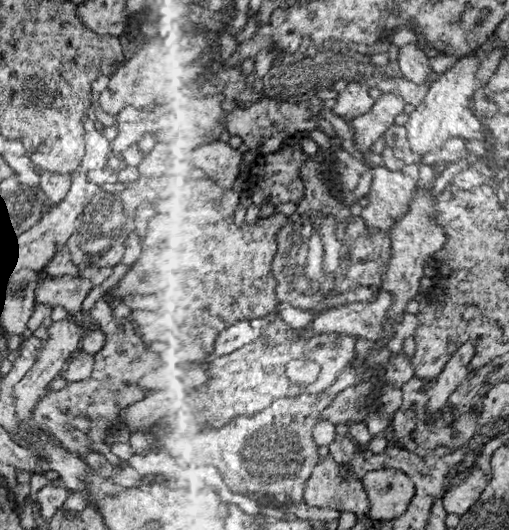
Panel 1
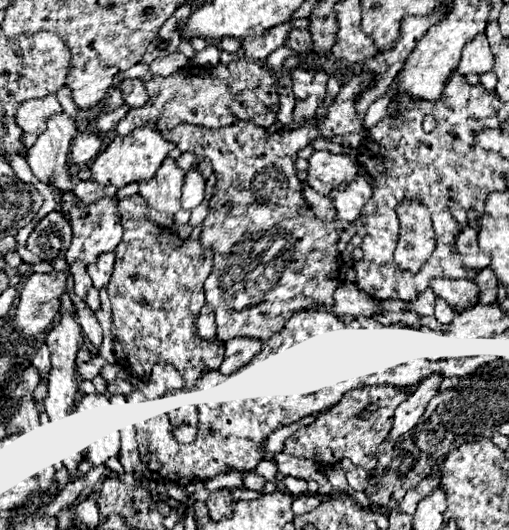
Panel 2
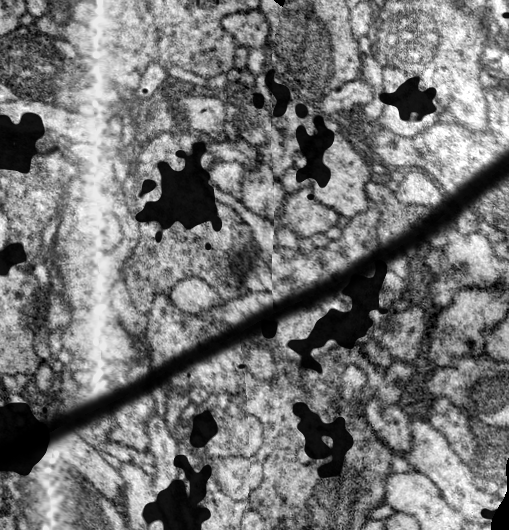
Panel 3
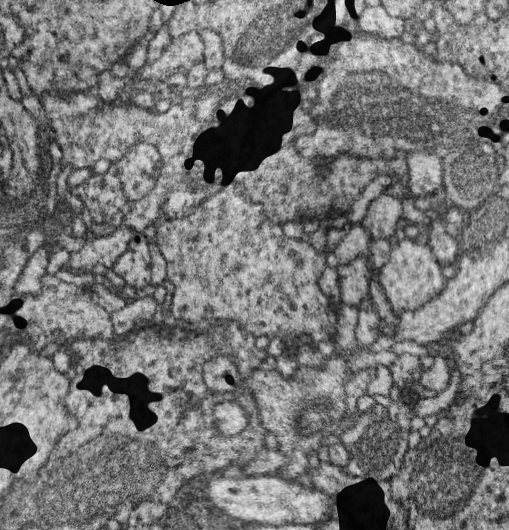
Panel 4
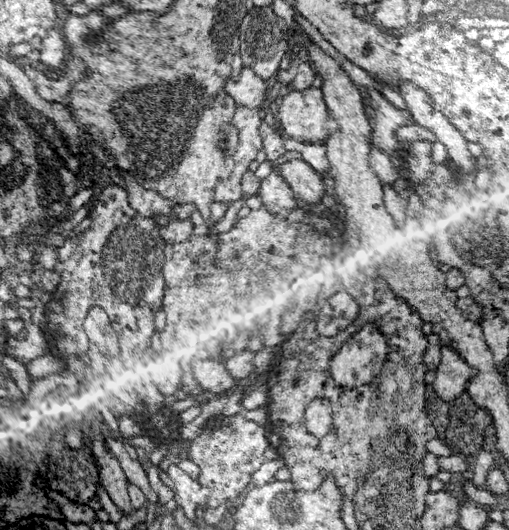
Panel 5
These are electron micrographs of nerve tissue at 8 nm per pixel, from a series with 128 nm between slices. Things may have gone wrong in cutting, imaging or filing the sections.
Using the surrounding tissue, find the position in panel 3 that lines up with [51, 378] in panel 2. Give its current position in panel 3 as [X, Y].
[114, 101]

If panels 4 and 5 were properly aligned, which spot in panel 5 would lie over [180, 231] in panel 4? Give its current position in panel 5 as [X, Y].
[172, 330]

